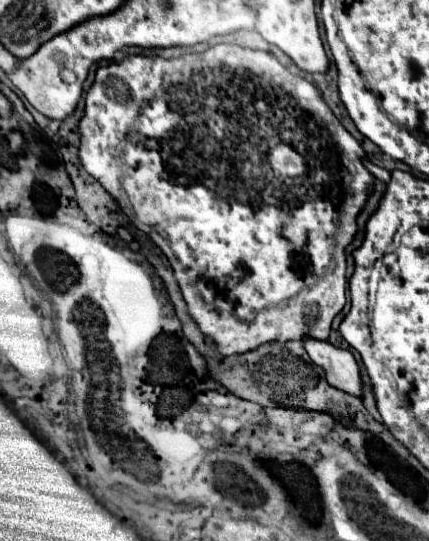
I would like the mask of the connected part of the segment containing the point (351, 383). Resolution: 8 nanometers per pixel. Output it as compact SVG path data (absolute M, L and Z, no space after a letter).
M306 339L304 349L308 351L314 365L324 371L324 379L328 381L328 385L362 399L362 375L350 351L338 349L328 341L314 339Z

